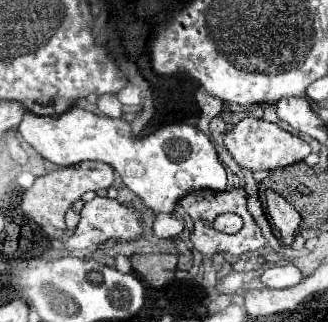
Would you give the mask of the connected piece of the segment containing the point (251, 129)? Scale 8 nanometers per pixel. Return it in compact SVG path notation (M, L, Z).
M245 117L237 125L229 127L223 135L223 143L231 153L231 157L235 159L235 163L251 171L257 171L257 169L271 171L277 167L287 167L297 161L303 161L309 155L307 141L303 141L297 135L291 135L285 129L279 129L279 125L275 123L267 123L263 119L253 119L253 117Z

